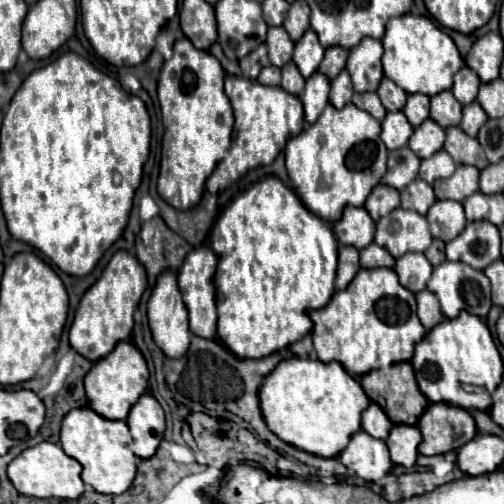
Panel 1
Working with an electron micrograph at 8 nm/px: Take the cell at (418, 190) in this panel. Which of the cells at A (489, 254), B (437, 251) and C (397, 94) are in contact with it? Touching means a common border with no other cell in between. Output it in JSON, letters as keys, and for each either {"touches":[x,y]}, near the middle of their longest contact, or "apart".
{"A":"apart","B":"apart","C":"apart"}

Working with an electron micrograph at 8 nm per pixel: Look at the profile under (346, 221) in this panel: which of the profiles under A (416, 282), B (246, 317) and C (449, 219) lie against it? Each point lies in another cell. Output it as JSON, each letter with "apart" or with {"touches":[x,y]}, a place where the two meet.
{"A":"apart","B":{"touches":[334,234]},"C":"apart"}

